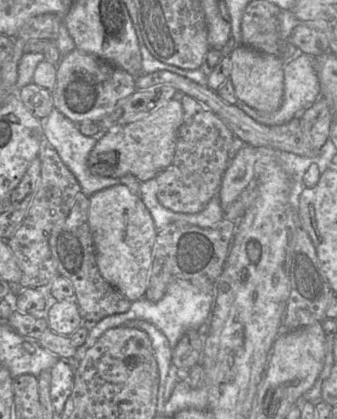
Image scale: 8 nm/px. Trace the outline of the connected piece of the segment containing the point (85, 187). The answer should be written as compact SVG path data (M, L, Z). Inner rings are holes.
M56 108L52 110L47 119L41 120L43 120L44 123L45 141L47 141L57 151L63 163L76 177L81 187L81 193L90 198L93 194L95 194L95 192L102 189L115 185L125 185L132 193L140 196L141 181L139 181L135 176L131 174L114 178L94 175L90 172L88 168L88 157L95 144L97 143L97 140L100 138L102 131L100 131L98 135L94 135L92 137L84 136L80 132L78 125L66 118Z

